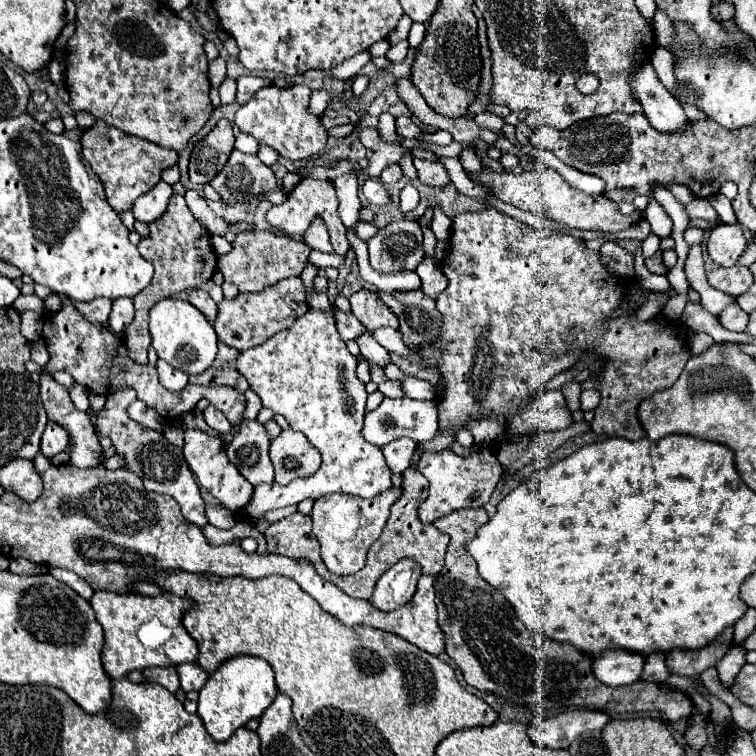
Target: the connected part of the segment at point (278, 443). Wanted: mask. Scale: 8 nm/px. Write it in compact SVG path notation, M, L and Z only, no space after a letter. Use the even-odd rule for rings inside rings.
M292 428L284 430L278 438L272 440L270 458L276 470L274 480L278 484L290 484L296 478L308 478L322 464L318 448L312 446L302 432Z

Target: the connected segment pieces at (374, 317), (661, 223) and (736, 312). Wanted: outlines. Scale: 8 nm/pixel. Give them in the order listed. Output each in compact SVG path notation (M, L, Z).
M358 290L352 292L350 296L350 304L352 304L352 314L372 332L376 328L400 328L398 316L392 314L392 310L378 298L376 290Z
M646 194L646 196L648 196L646 220L650 222L652 232L654 232L654 234L670 234L670 232L672 232L672 220L670 220L670 216L668 216L666 210L656 202L654 196L650 196L650 194Z
M730 304L722 314L720 314L720 324L726 330L734 330L734 332L744 332L746 324L748 324L748 314L740 310L738 304Z

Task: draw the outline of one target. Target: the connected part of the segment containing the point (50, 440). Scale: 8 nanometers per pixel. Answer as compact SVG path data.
M48 422L44 434L42 434L42 452L46 456L56 456L60 452L64 452L68 446L68 432L54 422Z

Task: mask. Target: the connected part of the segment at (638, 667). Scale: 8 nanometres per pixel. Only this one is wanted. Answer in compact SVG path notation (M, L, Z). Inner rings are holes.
M606 650L600 658L594 658L592 672L600 682L620 688L640 680L644 668L644 656L632 654L628 650Z

